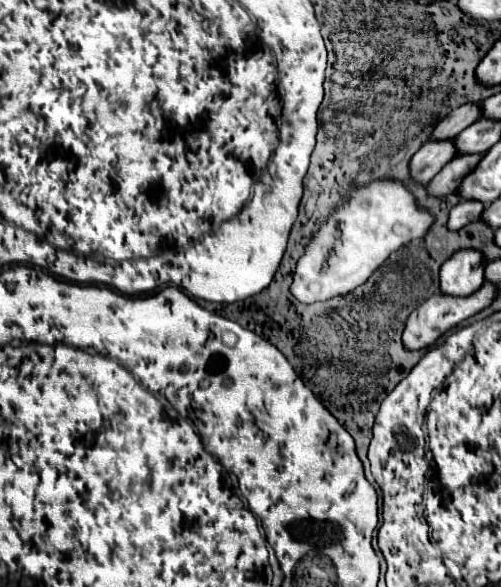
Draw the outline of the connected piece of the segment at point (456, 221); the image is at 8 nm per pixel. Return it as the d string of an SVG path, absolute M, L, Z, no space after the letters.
M461 200L449 214L449 222L447 228L449 230L459 230L471 222L477 222L481 218L483 212L483 204L477 200Z

